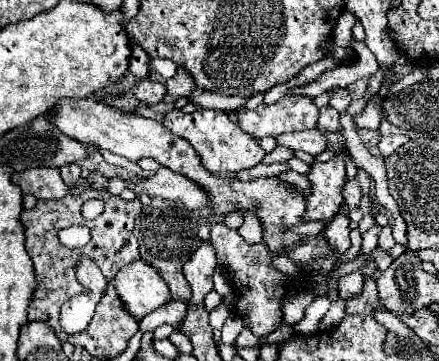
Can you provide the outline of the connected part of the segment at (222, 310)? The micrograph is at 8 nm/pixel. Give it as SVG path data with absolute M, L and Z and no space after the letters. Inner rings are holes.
M221 304L217 310L210 312L209 323L213 330L221 330L221 326L223 326L223 322L225 322L225 318L227 318L227 316L229 316L229 312L227 312L225 304Z

